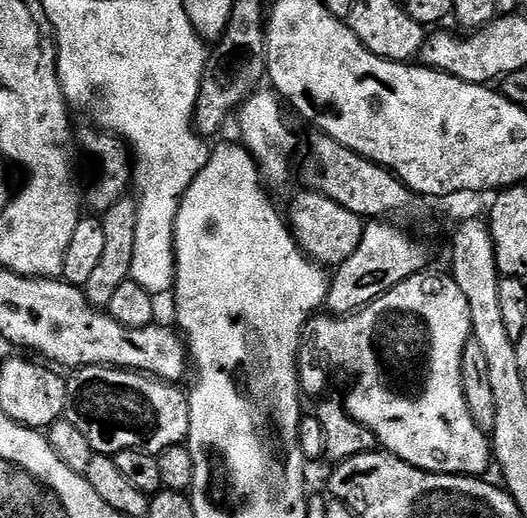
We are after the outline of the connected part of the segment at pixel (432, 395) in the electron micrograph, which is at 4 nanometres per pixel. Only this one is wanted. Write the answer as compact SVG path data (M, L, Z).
M425 270L418 276L411 276L398 286L394 286L386 294L382 294L374 302L370 302L360 311L351 313L343 318L337 318L331 314L316 314L309 319L304 332L300 335L300 352L296 356L296 366L300 373L300 390L305 397L319 397L324 387L328 384L332 372L345 372L353 376L352 389L348 392L348 400L343 401L345 411L349 416L357 420L362 426L369 428L375 434L377 445L385 452L402 458L410 466L420 468L424 472L440 472L443 476L474 476L477 478L485 475L488 464L493 463L494 457L489 439L480 431L476 423L470 418L470 412L466 406L466 400L462 394L462 350L468 345L472 335L472 323L470 322L470 306L466 306L466 298L462 290L458 290L455 280L451 275L431 276L431 271Z

